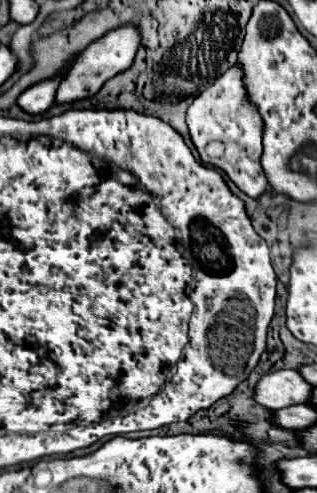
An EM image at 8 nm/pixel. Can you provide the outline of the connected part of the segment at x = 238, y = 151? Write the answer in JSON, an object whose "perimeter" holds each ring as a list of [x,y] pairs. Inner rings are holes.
{"perimeter":[[[239,64],[229,68],[193,100],[187,110],[187,126],[191,140],[205,164],[225,170],[229,178],[251,198],[257,198],[267,190],[269,182],[259,162],[263,120],[257,112],[257,106],[249,100],[249,96],[245,96],[245,82]]]}

